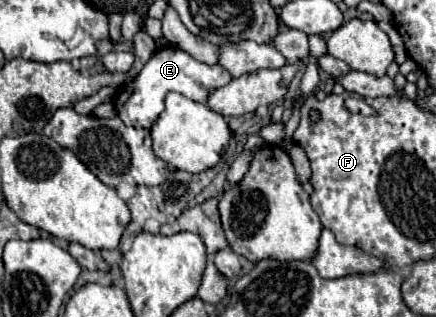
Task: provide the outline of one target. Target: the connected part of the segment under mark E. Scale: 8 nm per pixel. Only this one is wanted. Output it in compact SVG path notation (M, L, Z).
M165 47L159 49L139 71L139 75L133 79L131 83L131 93L125 97L125 89L121 89L115 97L115 109L117 115L121 117L121 121L125 125L133 125L135 129L143 127L143 129L151 129L153 121L161 115L163 111L163 103L165 103L165 95L169 91L177 91L193 101L205 103L209 93L227 85L231 81L229 71L225 71L221 65L207 65L201 63L197 59L193 59L189 53L177 49L177 47Z

